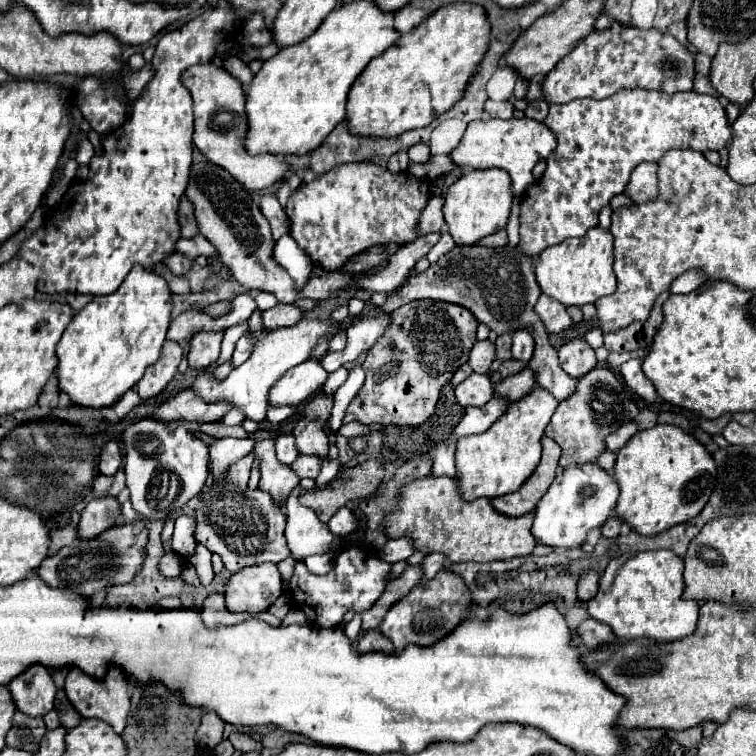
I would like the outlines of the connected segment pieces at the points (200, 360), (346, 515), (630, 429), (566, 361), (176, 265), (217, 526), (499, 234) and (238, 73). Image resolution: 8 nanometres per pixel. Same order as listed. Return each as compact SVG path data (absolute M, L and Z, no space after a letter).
M200 331L190 339L188 349L188 365L194 369L202 369L212 365L220 355L220 343L222 343L224 331Z
M342 507L342 509L340 509L340 511L330 519L328 529L330 529L335 536L344 537L355 531L358 524L359 522L354 511L348 509L348 507Z
M632 421L632 423L622 425L618 431L614 431L614 433L606 439L606 447L608 447L610 451L618 453L618 451L628 443L628 439L630 439L636 431L640 431L640 427L638 427L634 421Z
M572 339L560 347L560 367L574 379L584 377L598 365L594 349L584 339Z
M174 252L165 257L164 264L175 275L184 275L191 269L193 261L179 252Z
M248 453L236 463L232 463L222 481L214 479L212 487L200 493L200 501L194 509L196 517L194 539L202 543L208 551L220 555L224 567L230 573L236 573L238 569L250 565L260 565L264 561L278 563L290 555L284 537L286 515L280 511L280 507L274 505L270 493L246 487L250 479L252 461L254 455Z
M502 229L480 240L478 243L476 243L476 245L488 246L491 248L494 248L494 247L500 248L505 245L506 241L507 241L507 233L506 233L506 230Z
M228 57L228 59L224 59L222 61L222 67L232 75L232 77L236 77L240 83L242 83L242 87L246 89L248 85L250 85L250 81L252 81L252 71L248 69L248 65L242 61L242 59L238 59L238 57Z

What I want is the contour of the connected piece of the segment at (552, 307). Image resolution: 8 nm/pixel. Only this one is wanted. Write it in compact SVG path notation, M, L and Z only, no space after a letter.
M542 295L538 299L534 311L544 321L548 333L560 333L560 331L564 331L564 329L568 329L572 325L572 319L570 319L566 307L560 301L556 301L556 299L548 297L548 295Z

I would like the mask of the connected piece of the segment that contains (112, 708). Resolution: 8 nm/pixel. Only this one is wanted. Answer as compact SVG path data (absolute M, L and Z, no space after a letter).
M72 667L66 675L66 697L74 705L74 709L80 713L84 719L102 719L110 723L114 733L122 733L128 721L128 711L130 711L130 695L132 695L132 685L130 681L122 675L120 669L110 667L104 681L94 681L94 677L82 673L80 669Z

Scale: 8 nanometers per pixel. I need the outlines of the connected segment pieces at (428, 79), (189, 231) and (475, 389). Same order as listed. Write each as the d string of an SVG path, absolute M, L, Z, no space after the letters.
M450 3L446 7L440 7L418 27L404 33L394 43L394 47L374 57L374 61L370 61L370 65L358 75L348 93L346 127L350 133L358 137L398 137L406 131L426 127L430 121L450 109L458 99L462 99L462 89L466 89L474 67L484 57L490 43L490 23L482 11L484 9L480 5L472 3Z
M182 197L182 203L180 203L180 223L182 223L182 235L198 235L194 205L186 197Z
M472 373L466 381L454 387L454 395L462 407L482 407L494 395L494 387L488 375Z

